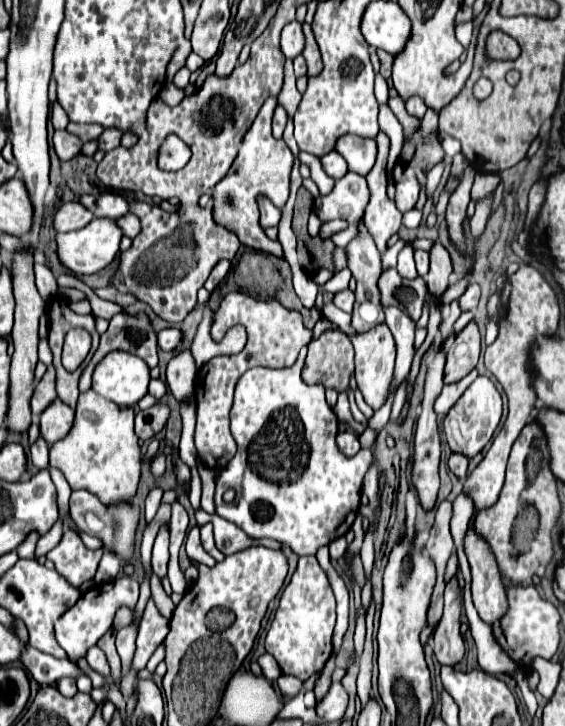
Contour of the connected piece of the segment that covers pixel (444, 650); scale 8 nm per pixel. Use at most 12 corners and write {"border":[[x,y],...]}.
{"border":[[457,577],[445,589],[435,629],[435,659],[455,667],[465,655]]}

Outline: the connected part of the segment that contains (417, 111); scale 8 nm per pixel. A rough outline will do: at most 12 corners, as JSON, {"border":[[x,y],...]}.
{"border":[[413,95],[407,99],[409,115],[421,119],[427,105],[421,97]]}

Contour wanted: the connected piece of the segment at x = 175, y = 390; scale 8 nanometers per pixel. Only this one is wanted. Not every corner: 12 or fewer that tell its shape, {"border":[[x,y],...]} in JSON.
{"border":[[189,349],[167,365],[167,387],[175,399],[193,393],[197,365]]}

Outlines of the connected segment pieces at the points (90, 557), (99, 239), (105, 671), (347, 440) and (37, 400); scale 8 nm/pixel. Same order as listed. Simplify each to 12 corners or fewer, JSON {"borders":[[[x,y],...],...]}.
{"borders":[[[66,530],[47,553],[55,571],[79,587],[93,580],[102,548],[87,549]],[[93,219],[57,233],[57,255],[75,275],[93,275],[119,253],[121,229]],[[91,647],[87,663],[103,677],[111,677],[105,653]],[[353,433],[337,435],[337,447],[345,457],[359,451],[359,441]],[[47,367],[33,389],[31,411],[41,413],[55,393],[55,369]]]}

